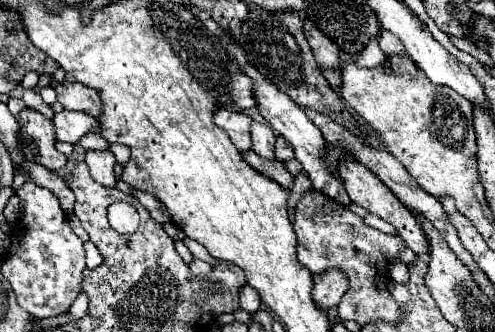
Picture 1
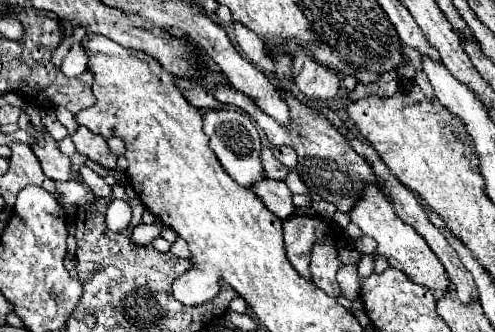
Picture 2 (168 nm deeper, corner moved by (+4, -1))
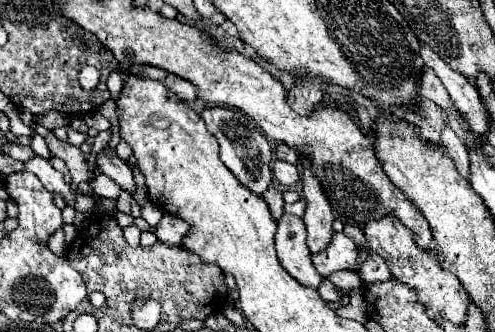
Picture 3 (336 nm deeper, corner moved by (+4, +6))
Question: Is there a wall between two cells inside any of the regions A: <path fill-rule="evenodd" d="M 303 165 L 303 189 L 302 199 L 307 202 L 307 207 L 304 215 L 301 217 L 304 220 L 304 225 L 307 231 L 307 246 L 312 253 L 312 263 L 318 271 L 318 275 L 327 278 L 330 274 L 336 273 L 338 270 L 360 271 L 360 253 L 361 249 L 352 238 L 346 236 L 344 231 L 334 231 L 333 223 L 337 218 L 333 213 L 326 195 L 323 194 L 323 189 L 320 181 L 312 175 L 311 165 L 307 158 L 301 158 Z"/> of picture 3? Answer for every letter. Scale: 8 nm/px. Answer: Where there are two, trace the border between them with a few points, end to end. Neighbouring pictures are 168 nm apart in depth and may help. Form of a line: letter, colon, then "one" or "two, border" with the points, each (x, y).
A: two, border (335, 231), (327, 246), (313, 255)

